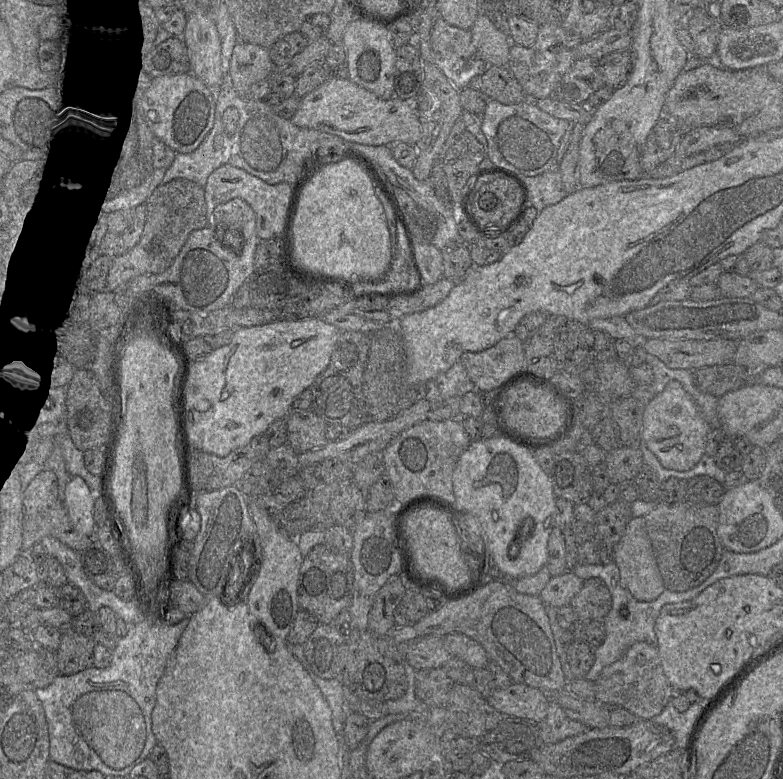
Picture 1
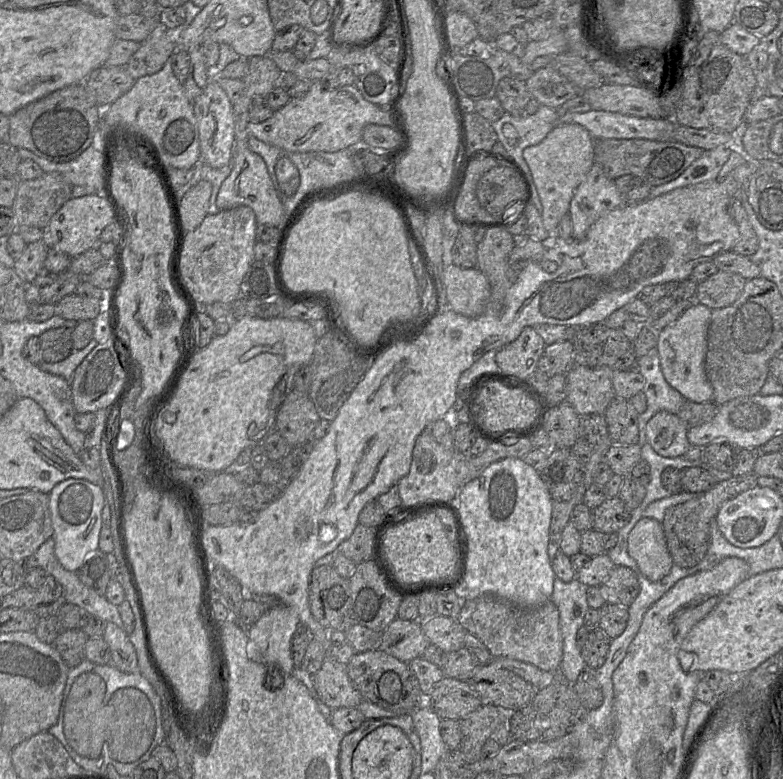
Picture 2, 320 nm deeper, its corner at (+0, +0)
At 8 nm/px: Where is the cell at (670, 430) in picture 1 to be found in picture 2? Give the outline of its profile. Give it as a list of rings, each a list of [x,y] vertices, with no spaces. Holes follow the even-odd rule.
[[[659,411],[646,424],[646,442],[663,457],[683,457],[690,447],[687,431],[677,414]]]

